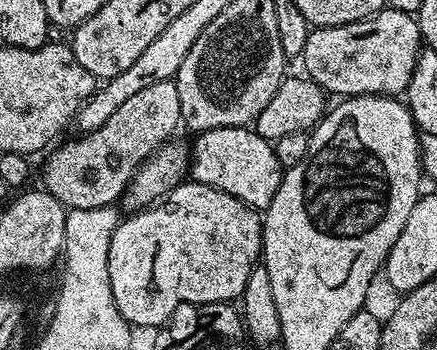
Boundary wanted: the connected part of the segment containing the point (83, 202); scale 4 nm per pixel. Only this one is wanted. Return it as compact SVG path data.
M176 81L147 84L143 92L135 92L135 96L130 96L112 114L111 120L103 124L103 128L82 133L77 136L81 138L73 138L70 142L62 141L53 148L58 150L50 149L45 171L41 174L42 180L45 181L42 182L43 188L69 210L112 206L129 189L129 181L135 176L138 168L160 146L170 141L176 135L173 133L176 132L177 126L181 125Z

